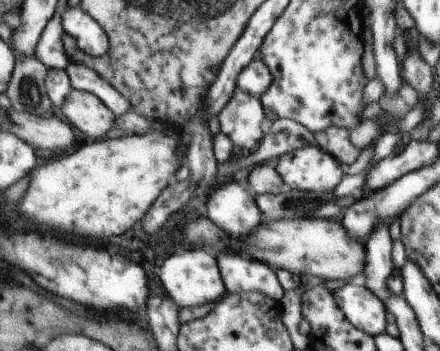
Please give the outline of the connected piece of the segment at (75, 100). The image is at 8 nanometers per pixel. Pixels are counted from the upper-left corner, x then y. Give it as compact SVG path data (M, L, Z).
M76 88L65 99L61 111L68 122L92 141L106 138L117 118L97 95Z

